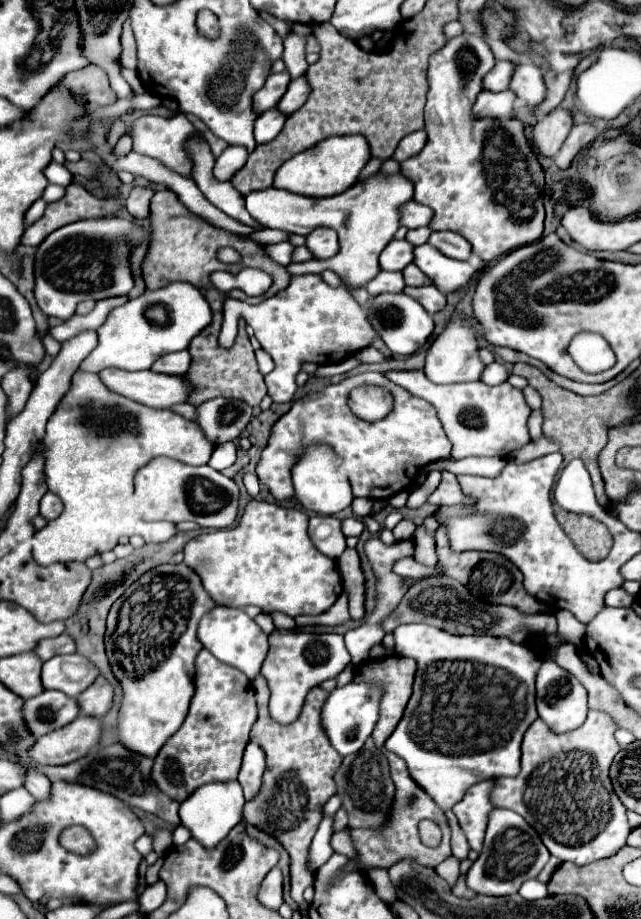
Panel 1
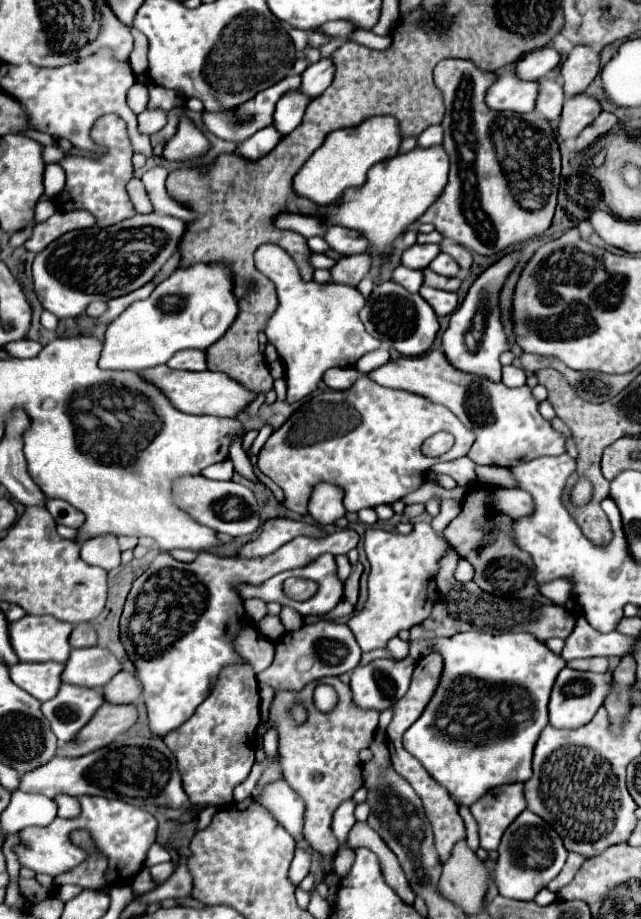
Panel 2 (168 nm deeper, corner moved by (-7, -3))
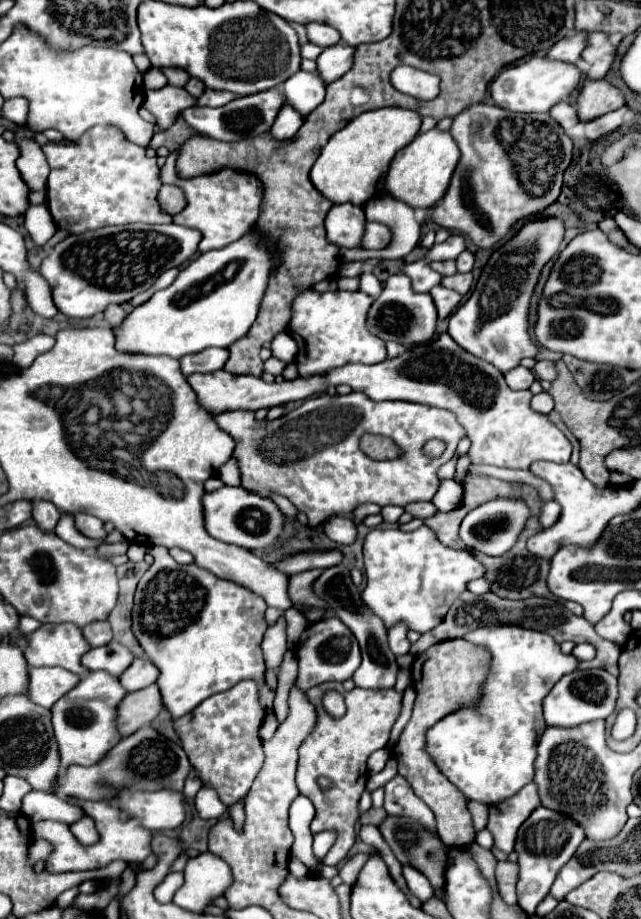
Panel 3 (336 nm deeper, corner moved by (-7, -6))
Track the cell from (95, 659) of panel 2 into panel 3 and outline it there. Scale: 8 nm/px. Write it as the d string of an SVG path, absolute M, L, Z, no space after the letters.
M110 642L100 648L92 648L82 656L82 666L90 672L104 670L112 676L120 676L130 664L134 656L126 646L120 646L118 642Z

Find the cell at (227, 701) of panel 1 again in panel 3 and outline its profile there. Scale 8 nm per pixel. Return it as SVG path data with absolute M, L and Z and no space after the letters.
M240 680L230 690L206 698L192 714L174 722L174 730L180 736L182 748L188 754L192 768L198 772L202 786L216 790L226 806L232 806L246 796L264 762L262 740L258 736L262 720L264 710L258 704L256 682Z

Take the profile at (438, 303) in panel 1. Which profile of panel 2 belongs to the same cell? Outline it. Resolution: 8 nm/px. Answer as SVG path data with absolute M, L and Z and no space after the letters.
M422 287L420 295L432 305L432 309L436 311L438 317L442 315L450 315L456 305L458 305L458 295L450 293L450 291L440 291L440 289L432 289L432 287Z

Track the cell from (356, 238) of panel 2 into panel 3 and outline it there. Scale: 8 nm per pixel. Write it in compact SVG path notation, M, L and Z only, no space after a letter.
M368 222L364 236L362 236L362 248L386 248L390 242L390 230L384 224Z

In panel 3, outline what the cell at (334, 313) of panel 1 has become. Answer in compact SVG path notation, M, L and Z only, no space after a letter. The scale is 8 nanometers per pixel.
M304 288L296 292L292 302L292 318L288 324L288 334L298 344L298 354L294 358L300 378L322 376L334 368L360 362L378 364L386 358L386 346L380 338L368 334L364 318L368 306L374 300L364 292L316 292L314 288Z

